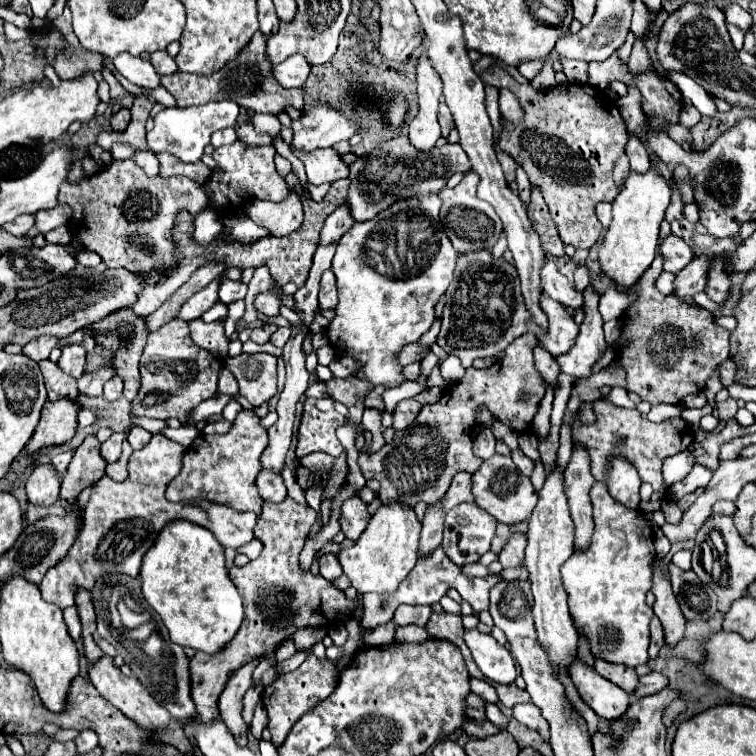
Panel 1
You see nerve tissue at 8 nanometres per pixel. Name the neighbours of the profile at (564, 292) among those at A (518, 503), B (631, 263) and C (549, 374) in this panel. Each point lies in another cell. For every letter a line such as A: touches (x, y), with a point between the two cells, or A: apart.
A: apart
B: apart
C: apart

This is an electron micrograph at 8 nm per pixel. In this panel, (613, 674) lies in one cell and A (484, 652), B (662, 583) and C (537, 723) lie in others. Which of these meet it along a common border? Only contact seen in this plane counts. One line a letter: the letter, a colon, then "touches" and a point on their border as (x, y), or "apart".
A: apart
B: apart
C: apart

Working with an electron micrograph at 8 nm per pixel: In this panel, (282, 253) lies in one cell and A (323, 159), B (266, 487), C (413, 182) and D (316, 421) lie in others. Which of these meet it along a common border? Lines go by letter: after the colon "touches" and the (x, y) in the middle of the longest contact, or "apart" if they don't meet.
A: touches (339, 179)
B: apart
C: touches (348, 188)
D: apart

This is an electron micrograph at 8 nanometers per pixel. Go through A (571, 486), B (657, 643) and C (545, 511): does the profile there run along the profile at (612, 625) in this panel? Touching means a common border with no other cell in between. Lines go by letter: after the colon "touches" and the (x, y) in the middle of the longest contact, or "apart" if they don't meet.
A: touches (591, 518)
B: touches (649, 638)
C: touches (566, 593)

